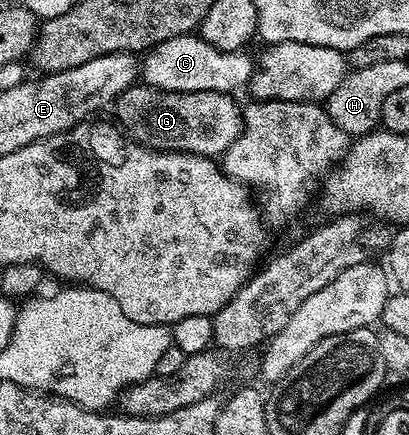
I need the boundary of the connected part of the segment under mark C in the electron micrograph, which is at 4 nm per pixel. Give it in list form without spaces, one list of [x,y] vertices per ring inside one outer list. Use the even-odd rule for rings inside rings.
[[[199,33],[174,36],[153,46],[142,58],[143,85],[165,92],[222,92],[232,94],[252,81],[254,58],[244,50],[222,52]]]

